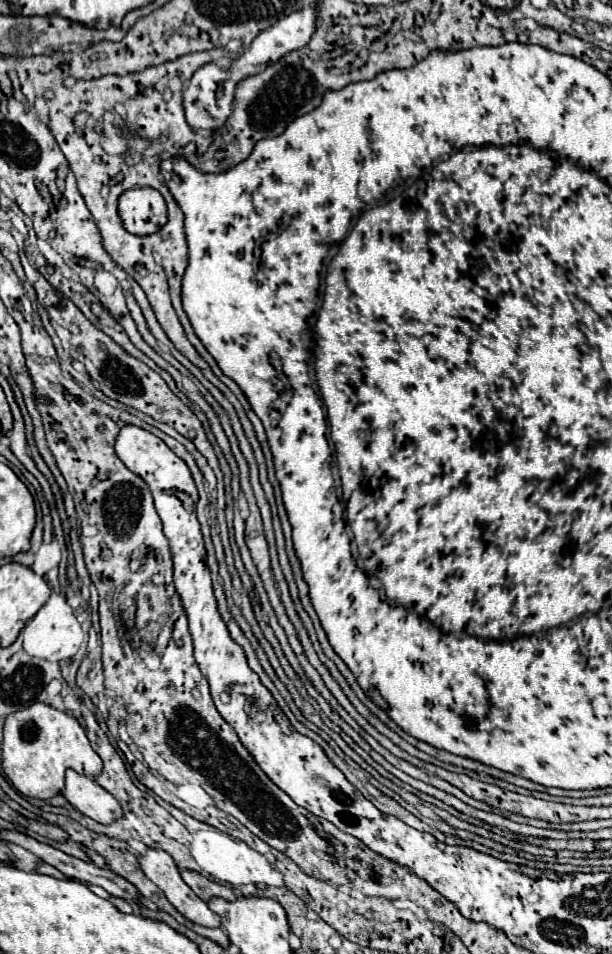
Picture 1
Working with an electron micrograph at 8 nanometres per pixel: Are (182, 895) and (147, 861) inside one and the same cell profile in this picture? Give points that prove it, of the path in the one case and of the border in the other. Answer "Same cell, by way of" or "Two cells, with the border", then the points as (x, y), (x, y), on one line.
Same cell, by way of (163, 878)

